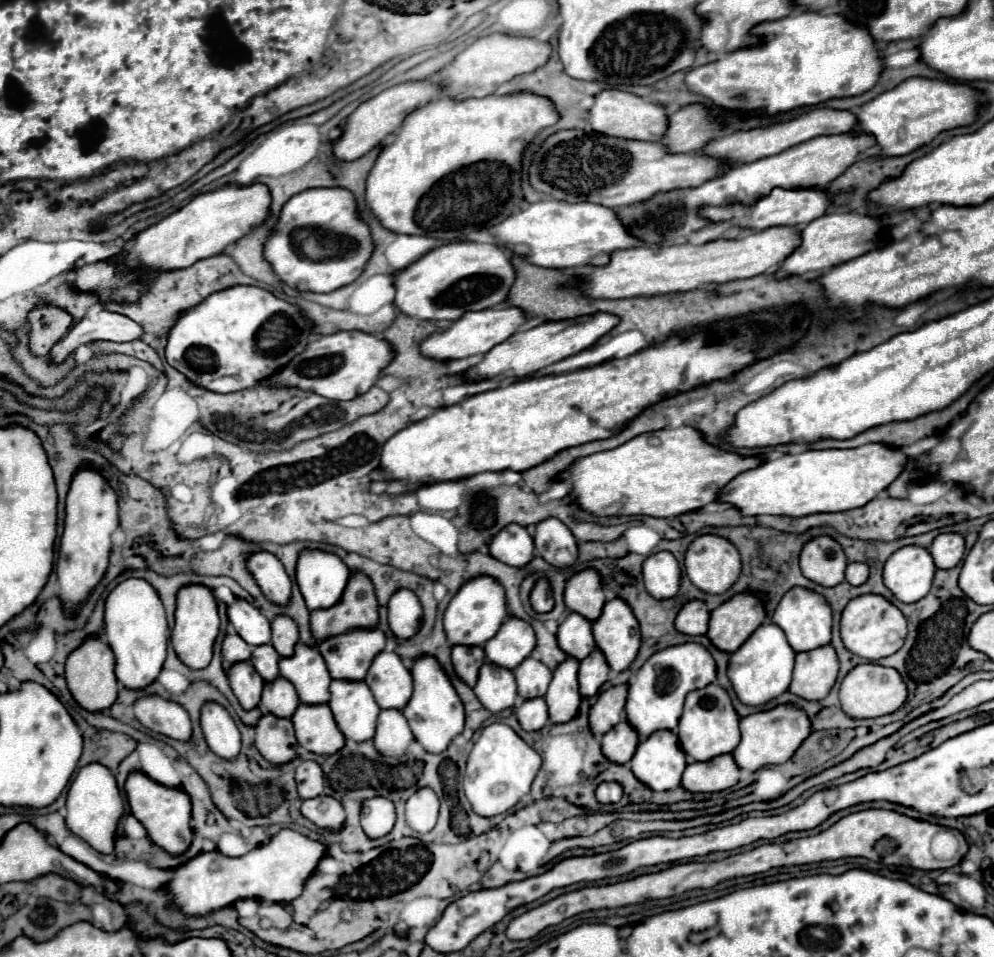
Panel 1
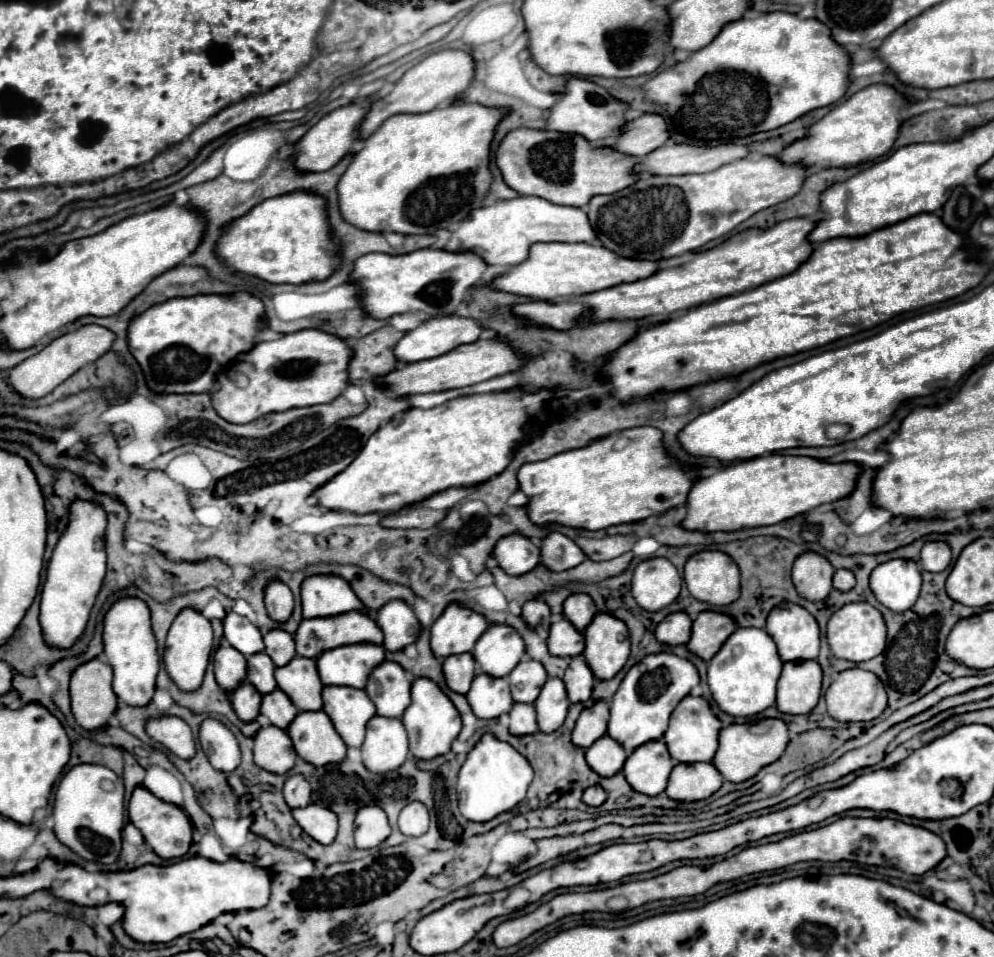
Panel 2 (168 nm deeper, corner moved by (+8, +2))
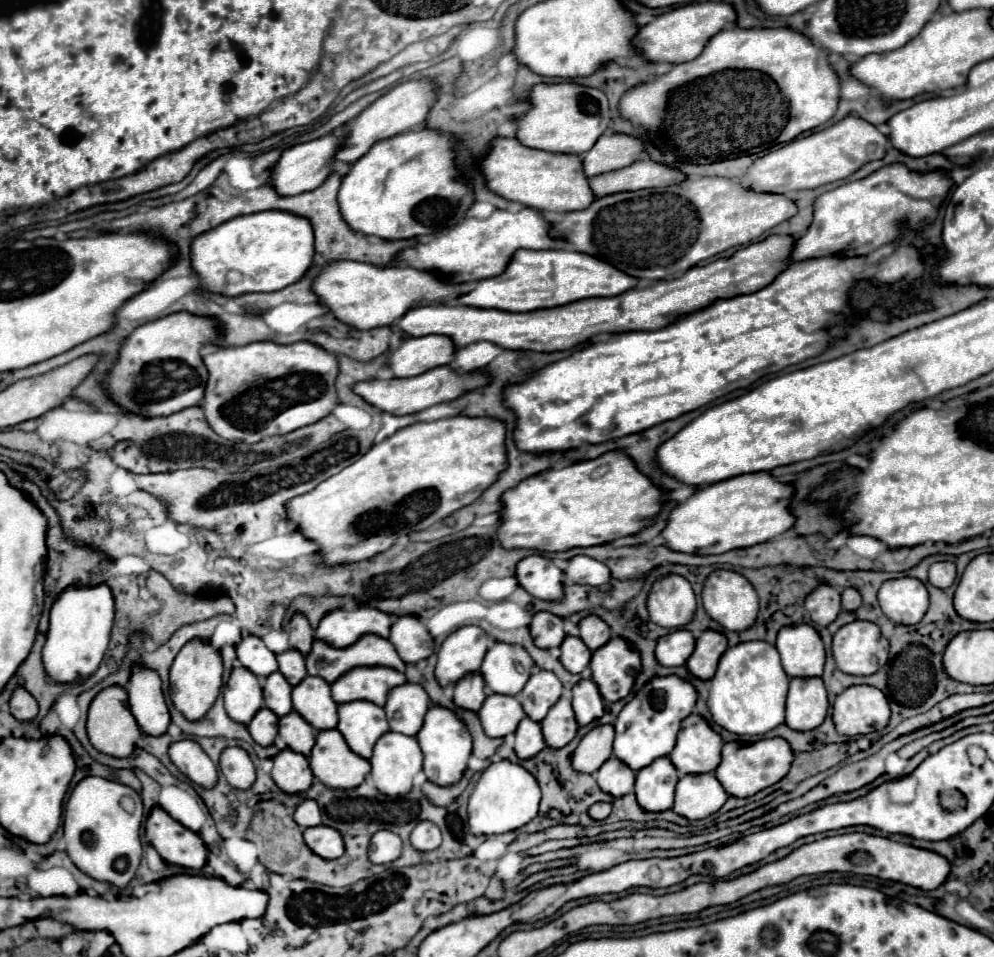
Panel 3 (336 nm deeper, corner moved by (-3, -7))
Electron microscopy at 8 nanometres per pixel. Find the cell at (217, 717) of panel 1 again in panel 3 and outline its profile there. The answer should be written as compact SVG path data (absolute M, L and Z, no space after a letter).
M227 747L219 759L221 773L235 789L249 789L255 781L255 767L251 757L241 747Z

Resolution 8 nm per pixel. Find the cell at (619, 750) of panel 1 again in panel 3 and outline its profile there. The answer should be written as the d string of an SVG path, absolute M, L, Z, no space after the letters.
M617 757L607 759L595 773L593 773L595 781L599 783L599 787L613 795L613 797L623 797L627 793L633 791L633 783L635 783L635 771L629 769L623 761L619 761Z

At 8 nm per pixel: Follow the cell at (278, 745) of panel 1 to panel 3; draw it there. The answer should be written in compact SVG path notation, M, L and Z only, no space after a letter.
M285 747L273 757L273 781L285 793L303 793L311 787L313 773L305 755Z

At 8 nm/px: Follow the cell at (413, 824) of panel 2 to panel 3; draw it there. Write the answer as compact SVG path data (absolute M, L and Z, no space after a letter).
M429 821L417 823L417 827L411 833L411 845L417 851L437 849L441 845L441 831L439 831L439 827L435 823L429 823Z

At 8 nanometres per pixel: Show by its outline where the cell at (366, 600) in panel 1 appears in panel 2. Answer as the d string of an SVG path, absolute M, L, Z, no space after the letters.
M342 614L342 618L314 618L314 620L304 620L302 626L298 626L296 634L296 654L304 658L316 660L320 652L346 646L346 644L382 644L382 630L378 628L376 620L368 614Z

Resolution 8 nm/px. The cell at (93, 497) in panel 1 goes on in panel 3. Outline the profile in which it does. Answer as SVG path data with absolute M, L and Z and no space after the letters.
M107 583L93 587L69 585L51 607L47 641L43 647L43 663L49 679L57 683L71 683L89 677L101 663L113 625L113 593Z

